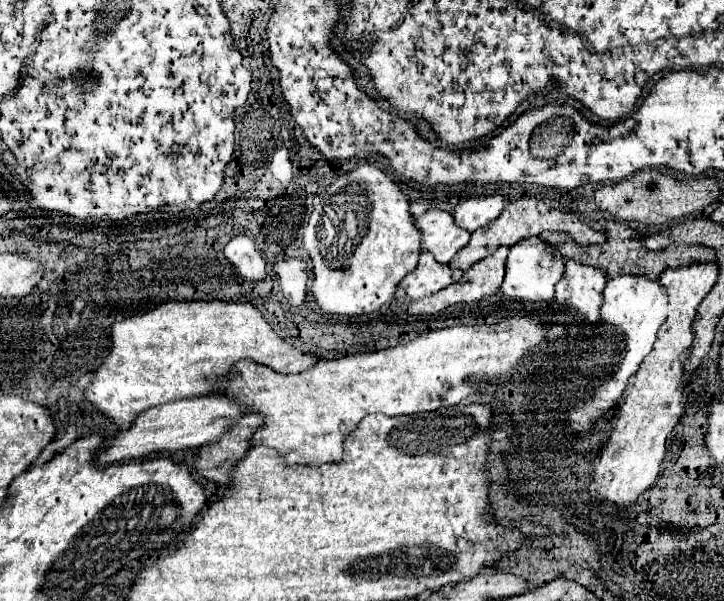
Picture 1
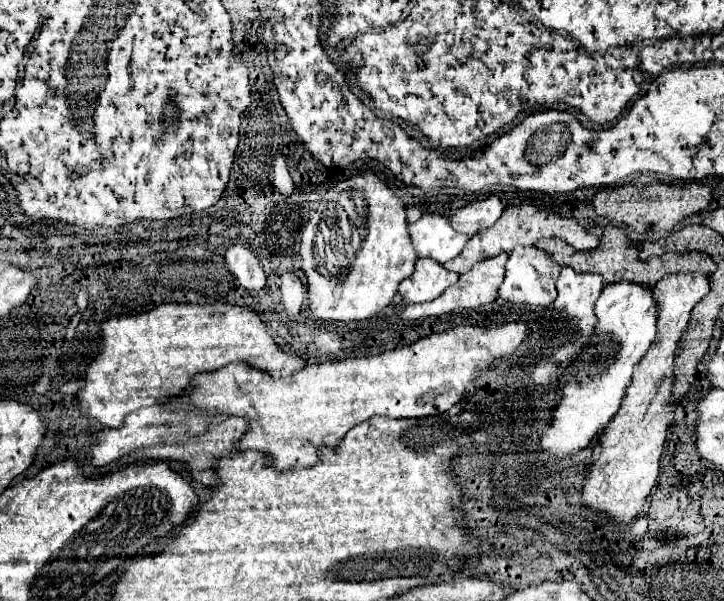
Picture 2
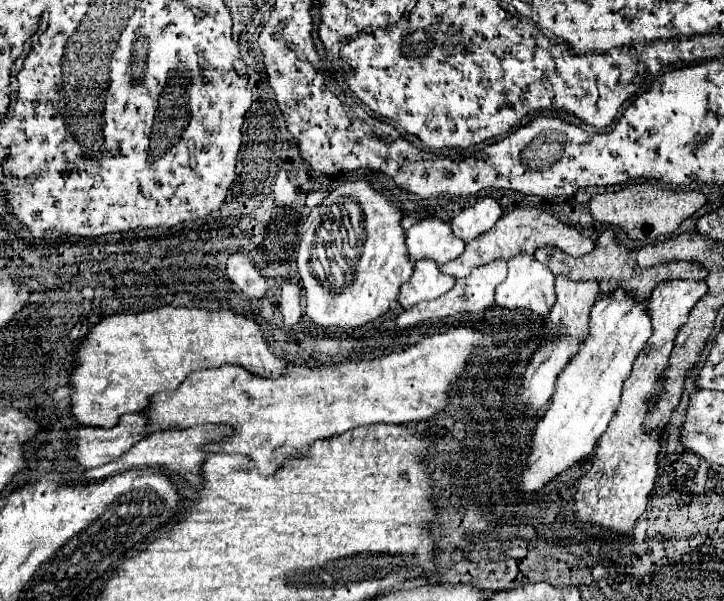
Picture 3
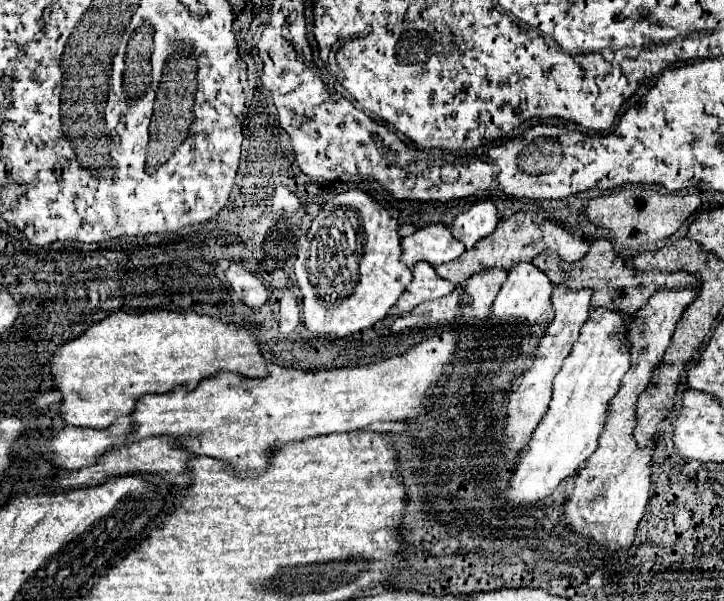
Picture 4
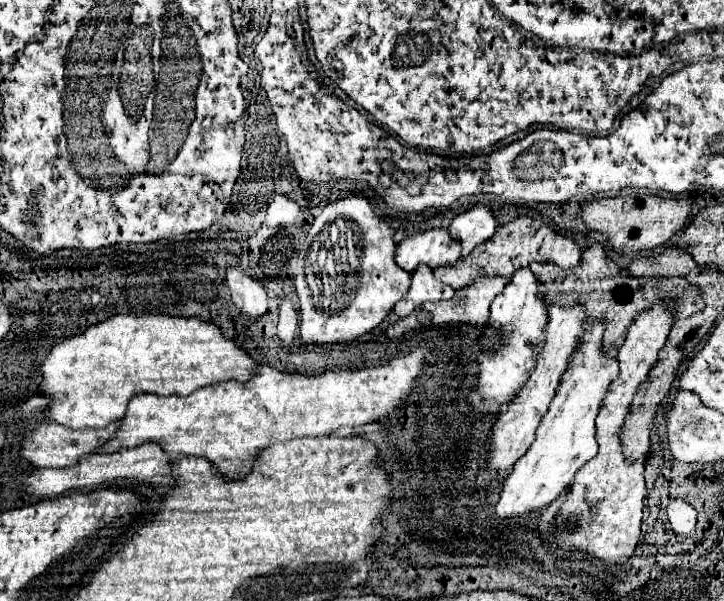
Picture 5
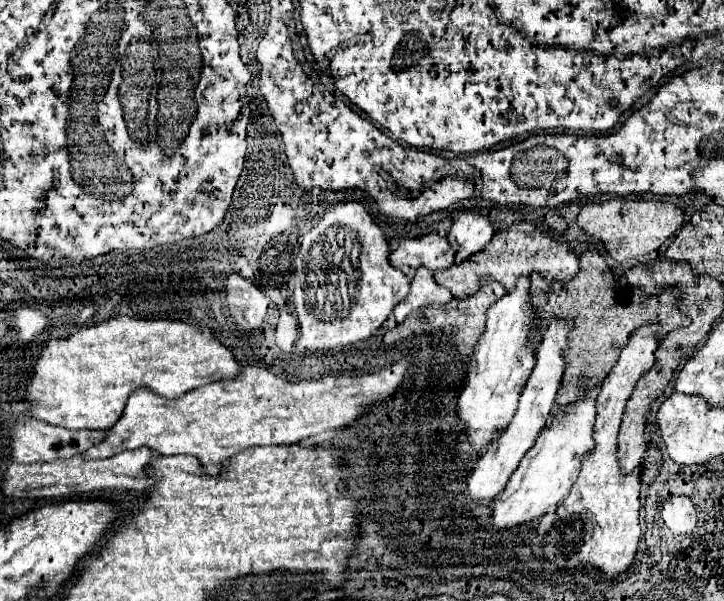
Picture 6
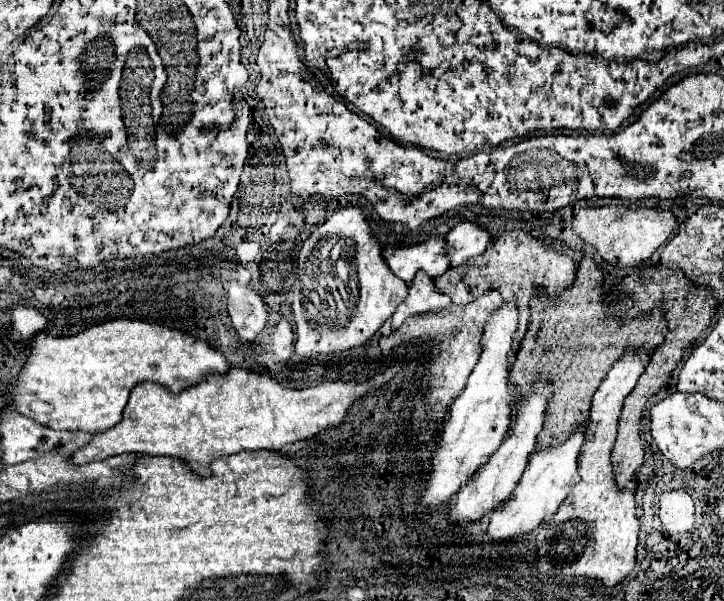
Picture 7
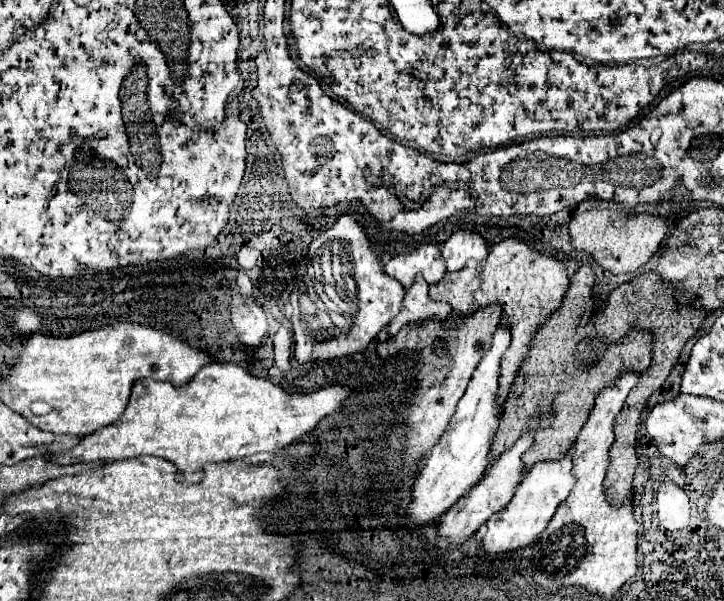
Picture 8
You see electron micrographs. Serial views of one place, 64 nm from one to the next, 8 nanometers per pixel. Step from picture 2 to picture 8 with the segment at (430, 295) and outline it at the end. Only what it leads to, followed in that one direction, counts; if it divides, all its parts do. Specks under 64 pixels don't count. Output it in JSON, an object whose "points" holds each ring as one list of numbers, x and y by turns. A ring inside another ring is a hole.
{"points":[[416,276,414,284,406,290,404,296,404,304,398,312,398,316,394,316,394,320,388,326,388,334,394,336,404,324,410,322,426,322,426,320,444,320,448,316,448,312,452,312,448,308,448,304,444,302,436,302,428,296,428,282,420,276]]}

